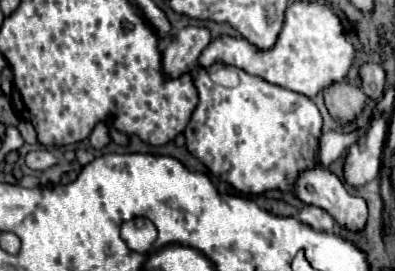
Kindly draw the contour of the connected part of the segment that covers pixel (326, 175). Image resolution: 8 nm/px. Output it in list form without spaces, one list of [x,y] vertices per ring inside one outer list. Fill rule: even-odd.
[[[314,166],[314,168],[306,168],[298,174],[296,182],[294,182],[294,196],[298,200],[302,200],[304,204],[312,204],[312,206],[318,206],[318,208],[324,208],[332,218],[336,218],[336,222],[340,222],[342,226],[350,228],[350,230],[360,230],[364,228],[366,224],[366,216],[368,216],[368,210],[366,210],[366,202],[358,196],[352,196],[348,194],[348,190],[344,188],[342,180],[330,172],[328,168],[324,166]]]

